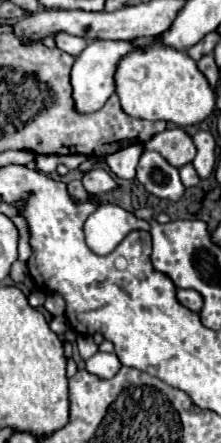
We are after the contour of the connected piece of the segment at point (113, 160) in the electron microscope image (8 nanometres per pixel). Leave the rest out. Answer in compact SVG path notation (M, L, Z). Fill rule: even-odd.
M131 144L127 148L117 150L115 154L109 154L105 162L109 164L111 172L117 174L119 178L135 178L135 168L143 150L145 150L143 144Z

